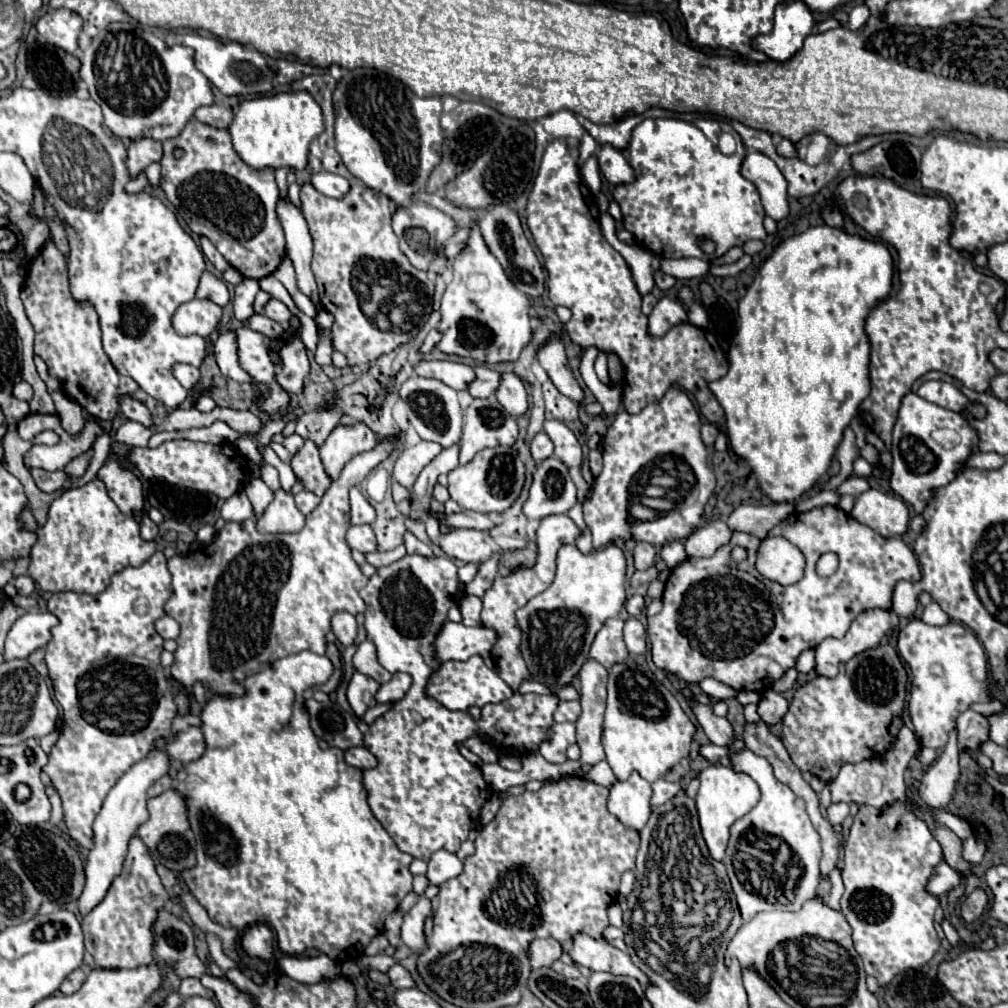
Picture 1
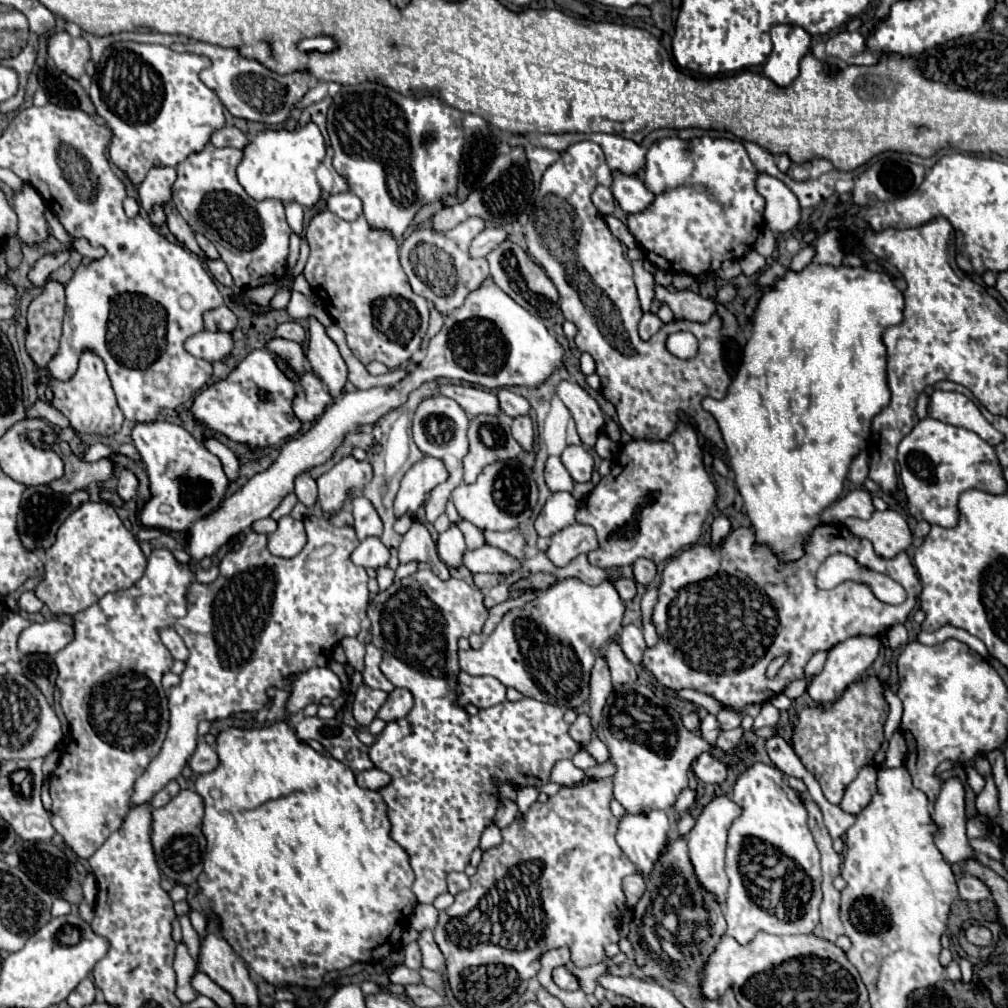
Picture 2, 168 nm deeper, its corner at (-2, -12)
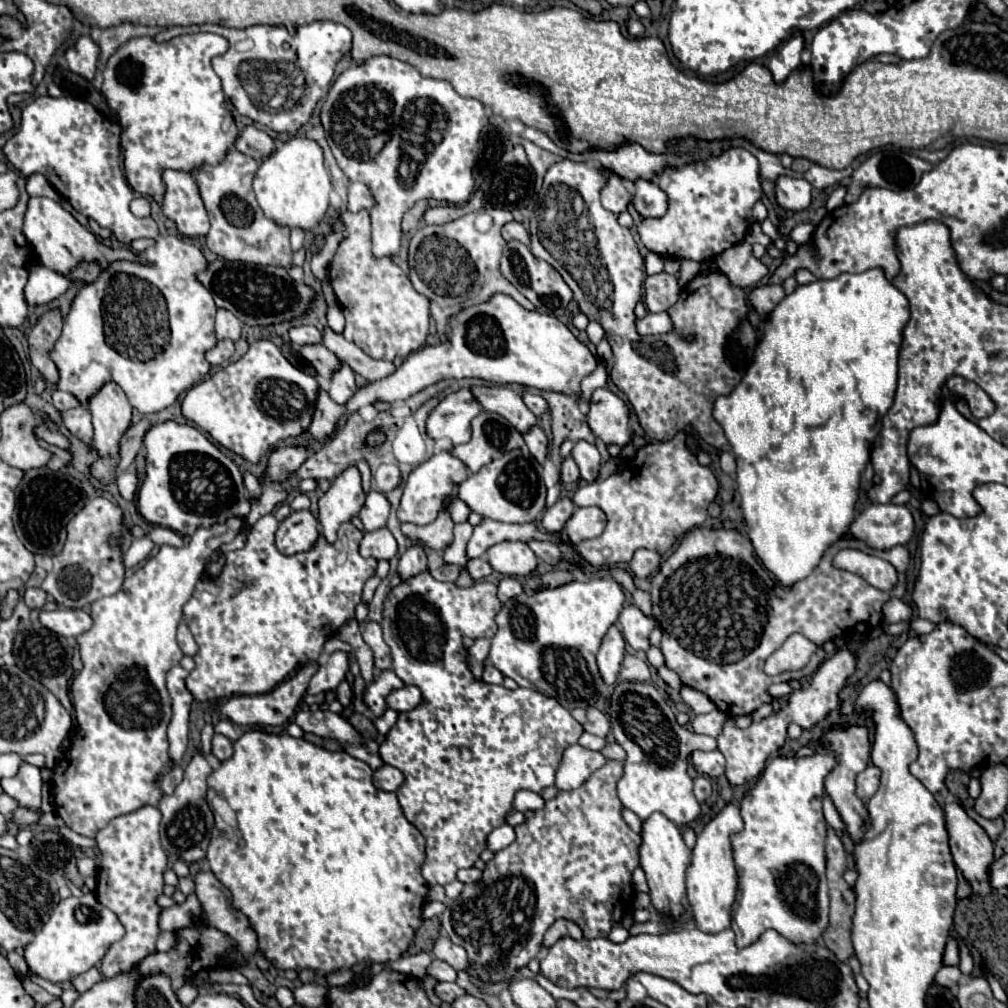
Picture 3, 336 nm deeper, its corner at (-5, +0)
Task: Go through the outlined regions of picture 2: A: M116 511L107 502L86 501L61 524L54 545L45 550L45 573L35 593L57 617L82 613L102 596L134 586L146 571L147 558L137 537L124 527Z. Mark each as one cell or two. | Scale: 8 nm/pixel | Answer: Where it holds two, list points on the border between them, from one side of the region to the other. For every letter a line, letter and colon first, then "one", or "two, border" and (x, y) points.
A: one

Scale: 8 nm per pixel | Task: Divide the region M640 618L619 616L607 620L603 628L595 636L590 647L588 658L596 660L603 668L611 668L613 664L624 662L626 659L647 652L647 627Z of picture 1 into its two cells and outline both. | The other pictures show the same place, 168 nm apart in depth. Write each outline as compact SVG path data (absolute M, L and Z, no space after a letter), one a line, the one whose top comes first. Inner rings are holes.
M624 616L607 620L595 636L588 658L596 660L603 668L607 669L611 668L613 664L624 662L630 658L623 638L624 623Z
M626 616L624 628L623 628L623 638L626 643L627 650L630 653L630 656L634 654L640 654L640 657L647 652L647 627L644 622L640 624L640 618Z

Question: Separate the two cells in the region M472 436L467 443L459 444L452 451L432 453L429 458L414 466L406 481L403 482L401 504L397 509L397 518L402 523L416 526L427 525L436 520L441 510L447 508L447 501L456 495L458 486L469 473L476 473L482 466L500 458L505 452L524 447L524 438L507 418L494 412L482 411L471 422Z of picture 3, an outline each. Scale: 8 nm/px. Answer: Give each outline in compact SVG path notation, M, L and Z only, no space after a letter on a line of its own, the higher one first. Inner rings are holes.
M482 411L473 418L471 422L472 436L467 443L459 444L452 448L451 454L459 458L469 473L476 473L482 466L489 464L492 460L500 458L505 452L524 447L524 438L507 418L494 412Z
M451 451L432 453L429 458L414 466L406 481L403 482L401 504L397 509L397 518L402 523L409 522L416 526L427 525L436 520L441 510L447 508L447 501L456 495L458 486L468 477L469 471L465 464L451 454Z

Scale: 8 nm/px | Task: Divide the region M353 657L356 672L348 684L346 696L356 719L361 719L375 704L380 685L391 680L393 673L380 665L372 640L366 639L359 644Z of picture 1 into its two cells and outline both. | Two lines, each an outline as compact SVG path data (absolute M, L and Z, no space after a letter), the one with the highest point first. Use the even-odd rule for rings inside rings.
M366 639L359 644L353 657L353 666L357 672L374 678L380 685L391 680L393 673L388 672L386 668L380 665L377 658L376 646L372 640Z
M354 672L347 687L346 696L356 719L361 719L370 706L375 704L380 683L361 672Z

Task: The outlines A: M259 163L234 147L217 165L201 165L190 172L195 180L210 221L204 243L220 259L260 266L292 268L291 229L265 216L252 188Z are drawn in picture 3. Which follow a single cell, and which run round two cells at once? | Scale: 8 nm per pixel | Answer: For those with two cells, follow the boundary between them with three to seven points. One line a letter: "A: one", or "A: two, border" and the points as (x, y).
A: one

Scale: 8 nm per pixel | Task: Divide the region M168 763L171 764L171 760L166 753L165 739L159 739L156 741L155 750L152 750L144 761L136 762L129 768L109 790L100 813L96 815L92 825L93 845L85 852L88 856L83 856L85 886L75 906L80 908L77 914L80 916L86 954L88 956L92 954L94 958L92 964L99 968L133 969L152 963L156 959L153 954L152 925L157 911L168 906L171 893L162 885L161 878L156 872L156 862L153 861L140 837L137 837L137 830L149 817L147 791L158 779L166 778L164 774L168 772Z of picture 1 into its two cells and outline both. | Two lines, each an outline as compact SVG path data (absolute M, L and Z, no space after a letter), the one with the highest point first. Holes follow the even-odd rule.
M159 739L156 741L155 750L152 750L151 754L144 758L144 761L136 762L129 768L122 778L117 780L114 787L109 790L100 813L96 815L92 825L92 848L86 850L85 854L88 856L83 856L85 886L75 903L75 906L80 908L80 912L77 910L78 916L83 917L94 910L106 898L114 879L122 873L129 844L132 838L137 837L137 830L139 830L140 825L146 822L149 817L147 791L158 779L166 778L164 774L168 772L168 763L171 764L171 760L166 753L165 739Z
M140 837L132 838L122 873L112 882L106 898L80 917L85 951L88 956L92 954L94 966L133 969L156 959L152 925L157 911L168 906L171 893L162 885L155 863Z

